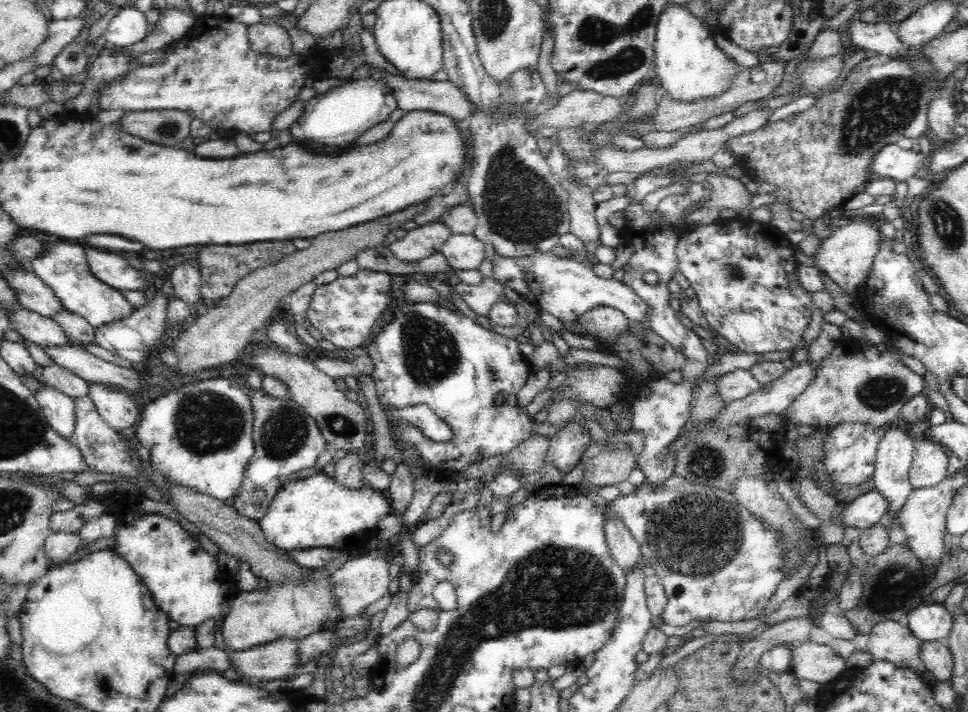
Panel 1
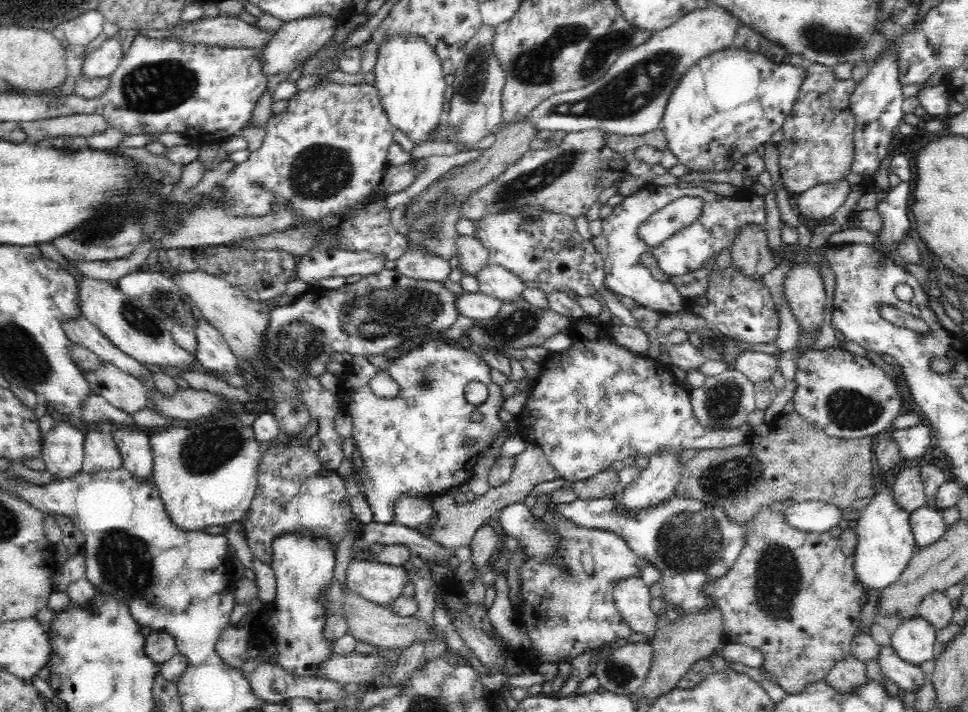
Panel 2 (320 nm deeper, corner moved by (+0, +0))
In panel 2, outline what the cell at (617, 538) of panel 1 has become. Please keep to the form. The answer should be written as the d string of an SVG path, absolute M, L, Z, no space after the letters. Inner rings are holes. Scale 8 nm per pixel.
M628 577L614 587L613 601L619 615L621 615L626 624L629 625L630 632L642 634L644 642L651 644L651 640L655 637L656 631L658 630L658 628L656 628L658 620L652 609L650 609L650 600L652 600L652 598L650 597L648 589L649 587L641 577Z

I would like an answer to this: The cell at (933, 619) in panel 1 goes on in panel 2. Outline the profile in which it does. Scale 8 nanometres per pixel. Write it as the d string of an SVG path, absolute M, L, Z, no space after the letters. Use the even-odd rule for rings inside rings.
M918 617L896 627L891 634L890 647L902 660L920 666L932 659L935 636L934 627Z

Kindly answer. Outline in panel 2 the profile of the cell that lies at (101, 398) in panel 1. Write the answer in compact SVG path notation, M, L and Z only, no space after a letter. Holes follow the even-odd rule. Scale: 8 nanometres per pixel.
M117 429L111 434L122 459L122 468L139 481L153 480L153 452L144 430Z

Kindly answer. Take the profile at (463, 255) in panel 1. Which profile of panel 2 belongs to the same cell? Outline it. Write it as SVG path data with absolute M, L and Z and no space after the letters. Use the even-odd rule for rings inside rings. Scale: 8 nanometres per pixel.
M488 263L478 274L479 292L497 298L502 303L519 300L526 285L518 276L500 265Z

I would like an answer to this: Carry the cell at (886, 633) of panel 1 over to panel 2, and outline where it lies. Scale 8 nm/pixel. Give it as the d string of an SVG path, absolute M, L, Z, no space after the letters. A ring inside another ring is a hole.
M890 645L880 649L878 662L882 674L886 680L896 684L900 693L915 694L921 686L924 686L928 676L920 669L920 666L902 660Z

